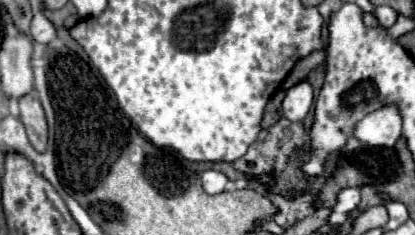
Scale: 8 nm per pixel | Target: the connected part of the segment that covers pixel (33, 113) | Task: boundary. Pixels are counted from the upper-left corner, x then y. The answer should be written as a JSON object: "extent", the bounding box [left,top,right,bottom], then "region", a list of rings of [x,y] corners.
{"extent":[18,94,48,152],"region":[[[26,94],[18,100],[18,104],[20,104],[20,120],[26,128],[30,144],[38,152],[44,152],[46,142],[48,142],[48,124],[46,124],[44,108],[42,108],[38,96],[36,94]]]}

